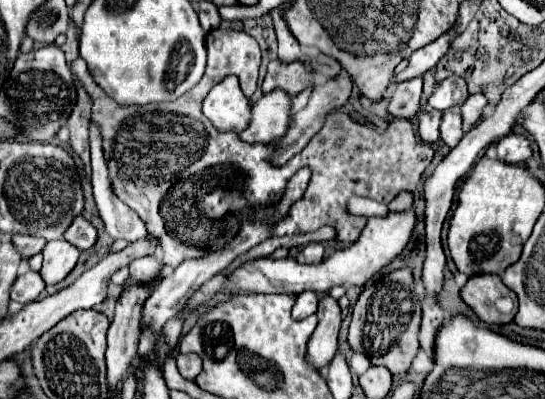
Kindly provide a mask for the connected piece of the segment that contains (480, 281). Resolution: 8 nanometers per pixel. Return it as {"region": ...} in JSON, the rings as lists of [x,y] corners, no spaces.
{"region":[[[475,275],[461,289],[461,297],[485,323],[509,323],[515,317],[515,307],[511,313],[501,313],[495,305],[499,297],[511,297],[517,303],[517,295],[497,275]]]}

